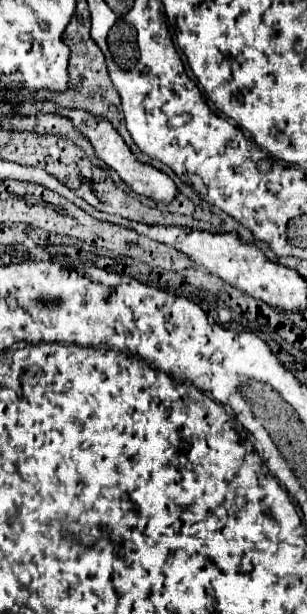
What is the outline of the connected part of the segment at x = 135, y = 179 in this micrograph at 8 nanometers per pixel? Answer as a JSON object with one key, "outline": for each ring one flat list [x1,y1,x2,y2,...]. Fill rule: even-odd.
{"outline":[[30,101,30,103,18,103,16,107,18,107,18,113,20,115,30,115,30,113,34,113,34,109,38,111,42,105,46,105,46,111,60,111,60,113,64,113,64,115,68,115,70,119,72,119,72,123,76,123,76,129,78,131,84,131,84,135,88,135,88,139,92,141,92,145,94,145,94,151,96,151,96,155,110,167,110,169,114,169,118,175,120,175,120,179,124,181,124,183,128,183,130,185,130,189,134,191,134,193,138,193,138,195,144,195,144,197,150,197,150,199,154,199,154,201,174,201,174,197,176,197,176,185,174,185,174,181,166,175,166,173,162,173,162,171,158,171,156,167,152,167,152,165,146,165,146,163,140,163,134,155,132,155,132,151,128,149,128,145,124,143,124,139,120,137,120,133,112,127,112,123,106,119,106,117,102,117,102,115,92,115,92,113,88,113,88,111,84,111,84,109,62,109,60,105,56,105,56,103,52,103,52,101]]}

